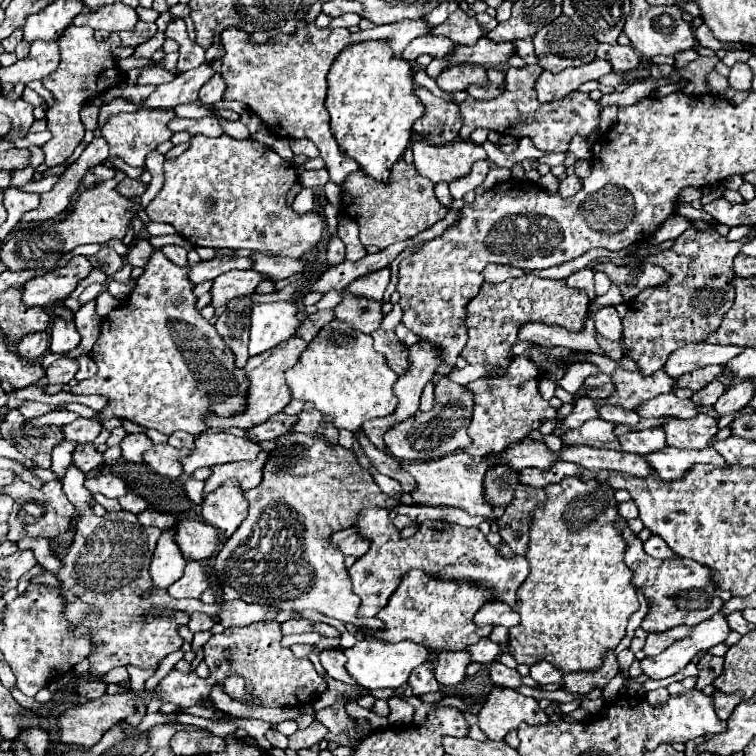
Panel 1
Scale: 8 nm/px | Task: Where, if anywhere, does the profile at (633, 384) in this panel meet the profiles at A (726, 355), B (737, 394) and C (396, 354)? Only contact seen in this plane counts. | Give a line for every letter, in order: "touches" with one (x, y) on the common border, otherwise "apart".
A: touches (668, 374)
B: apart
C: apart

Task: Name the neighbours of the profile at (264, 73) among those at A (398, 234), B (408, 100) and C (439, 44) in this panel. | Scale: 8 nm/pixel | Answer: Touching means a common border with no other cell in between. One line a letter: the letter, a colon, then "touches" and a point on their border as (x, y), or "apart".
A: touches (348, 175)
B: touches (327, 90)
C: touches (412, 40)

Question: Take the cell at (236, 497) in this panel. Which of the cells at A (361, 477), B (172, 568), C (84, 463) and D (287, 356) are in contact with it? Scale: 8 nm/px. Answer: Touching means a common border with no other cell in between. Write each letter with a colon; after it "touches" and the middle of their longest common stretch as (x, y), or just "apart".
A: touches (244, 519)
B: apart
C: apart
D: apart

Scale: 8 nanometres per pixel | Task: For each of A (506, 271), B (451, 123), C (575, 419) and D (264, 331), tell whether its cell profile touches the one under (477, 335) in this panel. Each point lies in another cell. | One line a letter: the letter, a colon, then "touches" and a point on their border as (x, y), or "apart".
A: touches (503, 280)
B: apart
C: apart
D: apart

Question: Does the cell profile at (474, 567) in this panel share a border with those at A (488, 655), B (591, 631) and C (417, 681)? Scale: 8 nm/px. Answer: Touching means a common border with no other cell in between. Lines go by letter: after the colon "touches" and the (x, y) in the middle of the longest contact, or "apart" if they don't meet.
A: apart
B: touches (523, 582)
C: apart

